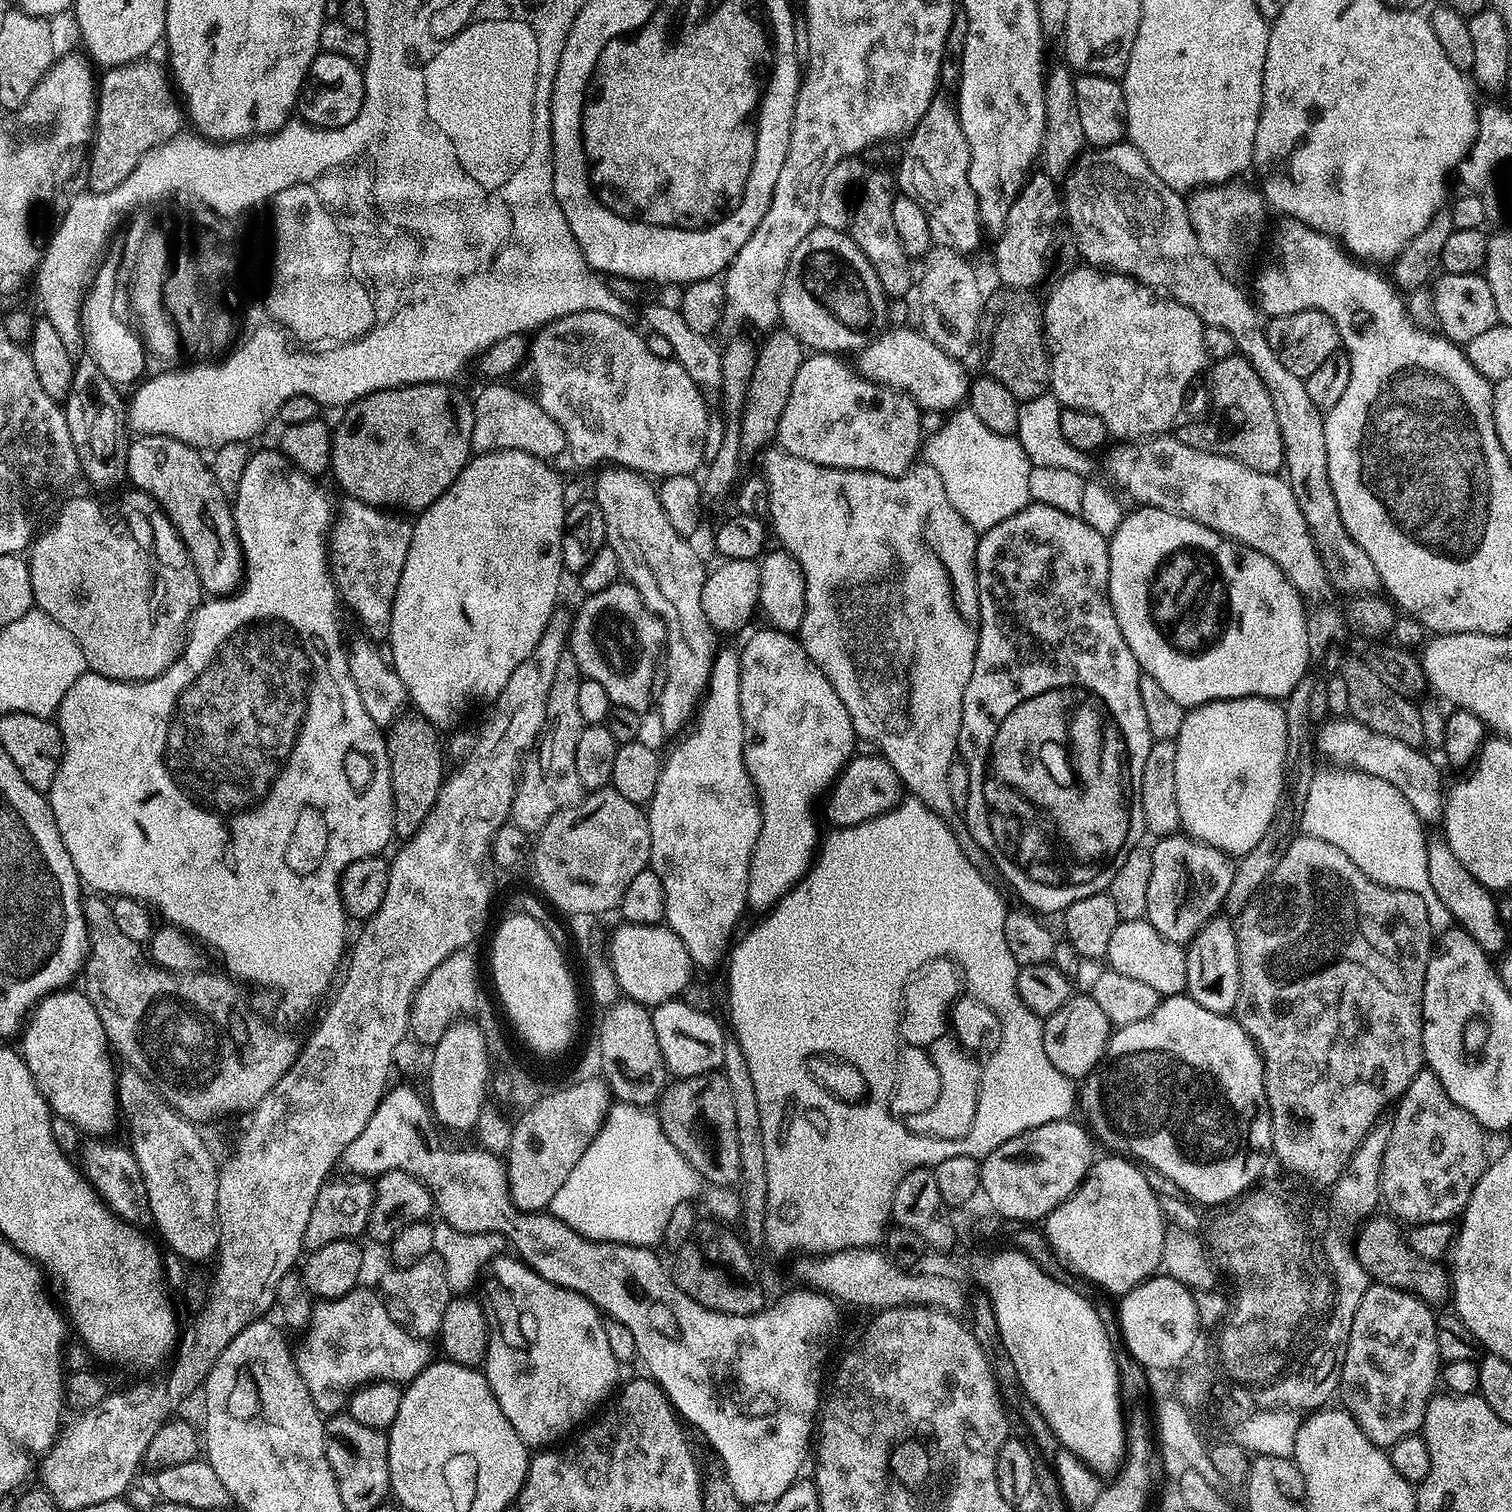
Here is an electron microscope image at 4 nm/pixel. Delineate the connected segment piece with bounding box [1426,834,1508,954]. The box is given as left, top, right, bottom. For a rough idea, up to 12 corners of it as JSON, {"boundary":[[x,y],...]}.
{"boundary":[[1429,835],[1426,874],[1442,906],[1482,950],[1505,951],[1497,897]]}

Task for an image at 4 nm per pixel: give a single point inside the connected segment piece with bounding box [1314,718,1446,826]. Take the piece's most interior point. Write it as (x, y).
(1346, 743)

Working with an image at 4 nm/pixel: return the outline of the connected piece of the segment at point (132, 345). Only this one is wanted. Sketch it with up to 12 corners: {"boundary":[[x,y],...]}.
{"boundary":[[114,276],[81,308],[87,349],[114,386],[137,383],[143,344],[116,310]]}

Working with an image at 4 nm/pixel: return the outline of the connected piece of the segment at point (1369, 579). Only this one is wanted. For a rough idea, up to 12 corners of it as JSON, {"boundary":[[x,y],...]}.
{"boundary":[[1282,362],[1259,368],[1282,464],[1331,587],[1379,593],[1370,554],[1342,526],[1324,416]]}

